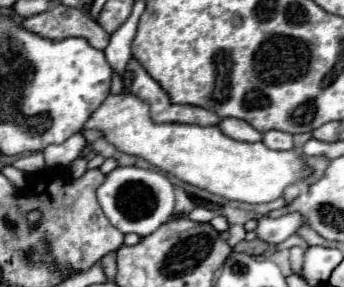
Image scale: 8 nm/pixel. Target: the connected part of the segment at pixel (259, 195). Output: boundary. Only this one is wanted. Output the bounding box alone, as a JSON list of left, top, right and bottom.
[85,91,307,203]

